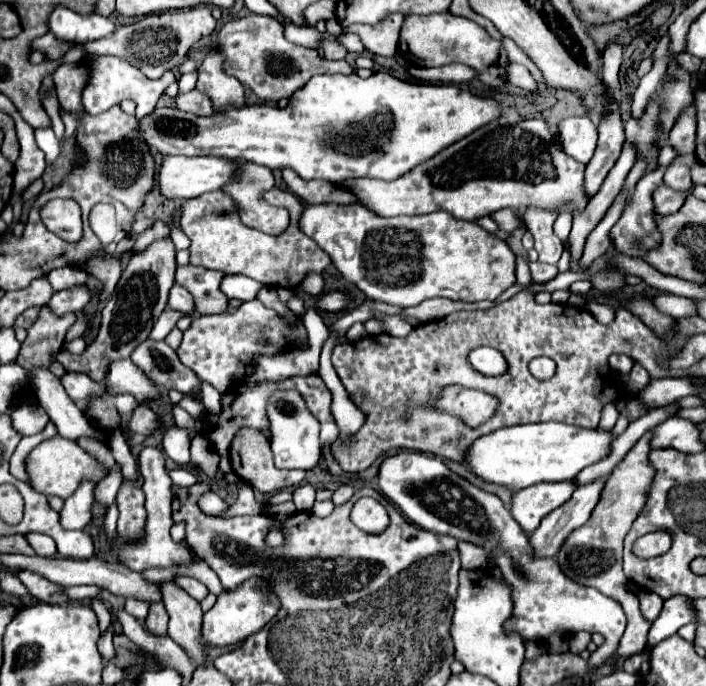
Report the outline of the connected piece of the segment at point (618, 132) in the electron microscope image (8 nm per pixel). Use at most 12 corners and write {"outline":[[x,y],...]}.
{"outline":[[619,104],[599,122],[595,154],[585,168],[587,198],[599,192],[619,158],[625,132]]}

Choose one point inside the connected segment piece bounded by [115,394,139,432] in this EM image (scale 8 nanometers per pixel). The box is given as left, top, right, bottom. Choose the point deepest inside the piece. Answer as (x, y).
(125, 404)

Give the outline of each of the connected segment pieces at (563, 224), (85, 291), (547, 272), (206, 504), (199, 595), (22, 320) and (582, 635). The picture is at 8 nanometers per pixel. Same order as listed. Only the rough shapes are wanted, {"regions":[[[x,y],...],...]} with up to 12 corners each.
{"regions":[[[563,210],[555,222],[555,234],[565,240],[571,232],[573,212]],[[85,284],[55,292],[49,308],[55,314],[79,312],[91,300]],[[528,261],[532,282],[543,284],[555,278],[558,268]],[[215,492],[199,498],[199,506],[205,514],[219,514],[229,508]],[[175,576],[181,586],[195,600],[203,600],[209,590],[195,578]],[[29,308],[15,320],[15,328],[29,328],[39,308]],[[589,632],[573,636],[569,650],[581,654],[591,642]]]}

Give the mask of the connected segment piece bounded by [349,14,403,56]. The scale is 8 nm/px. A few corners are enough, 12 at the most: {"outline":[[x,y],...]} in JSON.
{"outline":[[391,14],[377,26],[355,24],[349,32],[361,36],[377,56],[395,56],[401,14]]}

